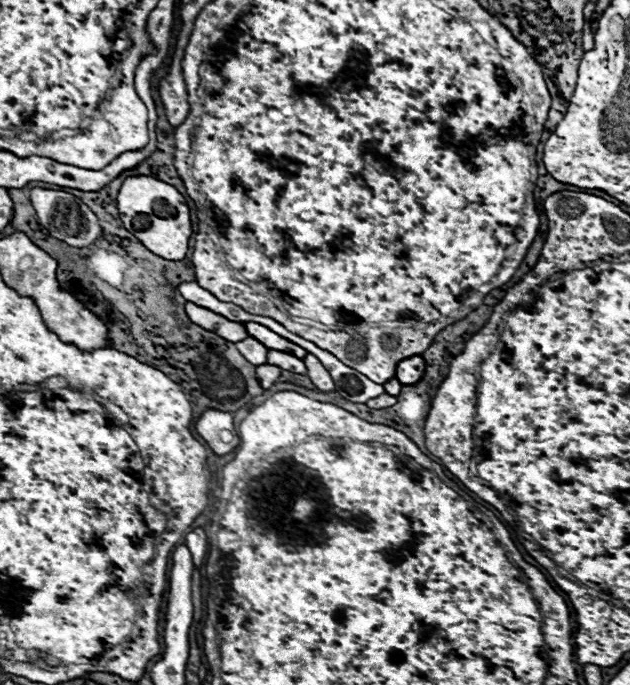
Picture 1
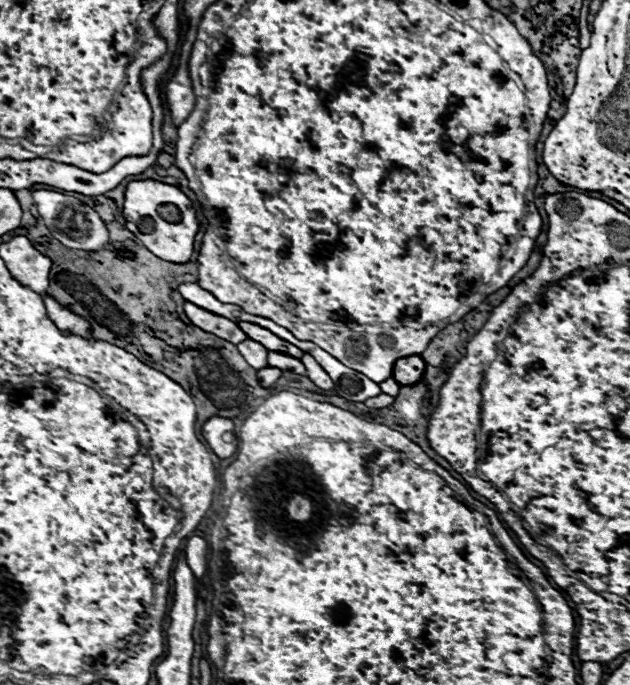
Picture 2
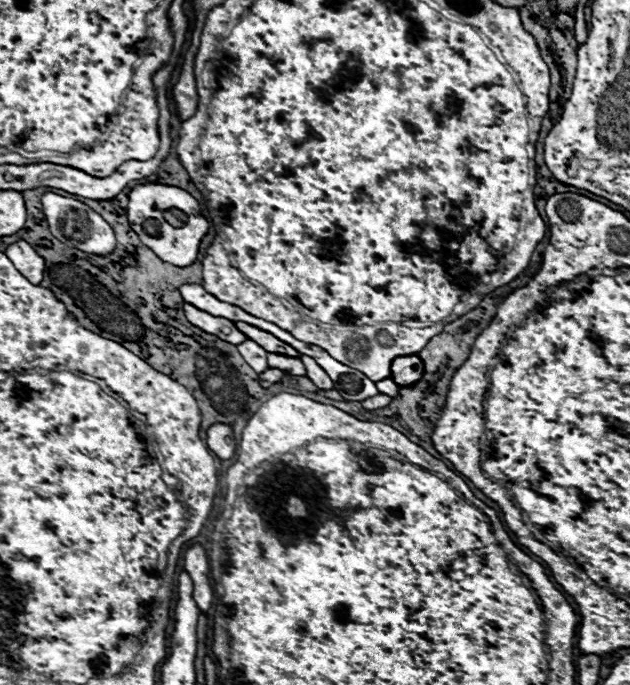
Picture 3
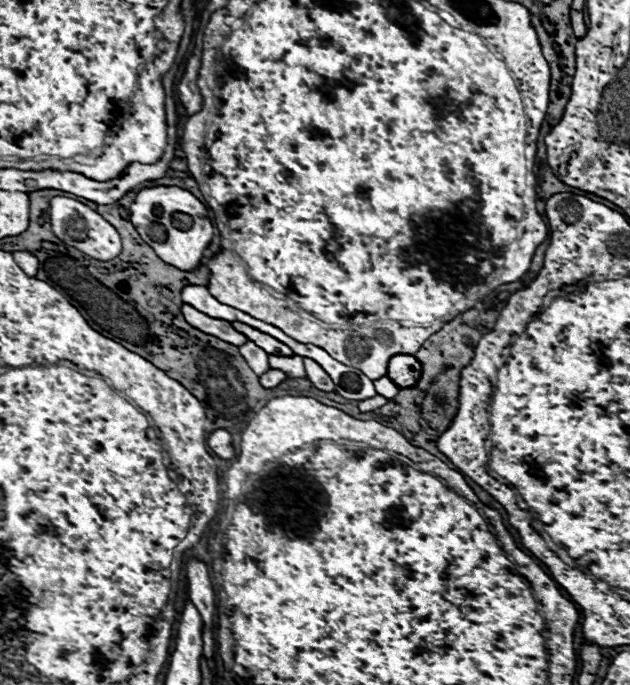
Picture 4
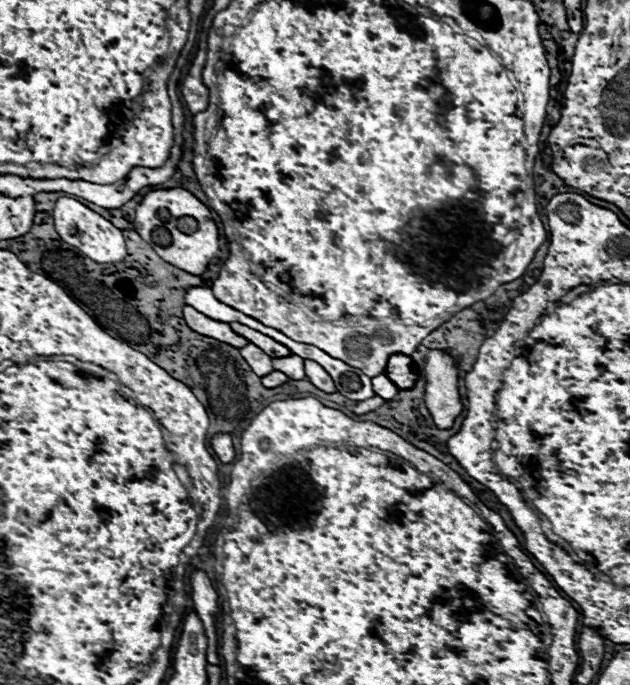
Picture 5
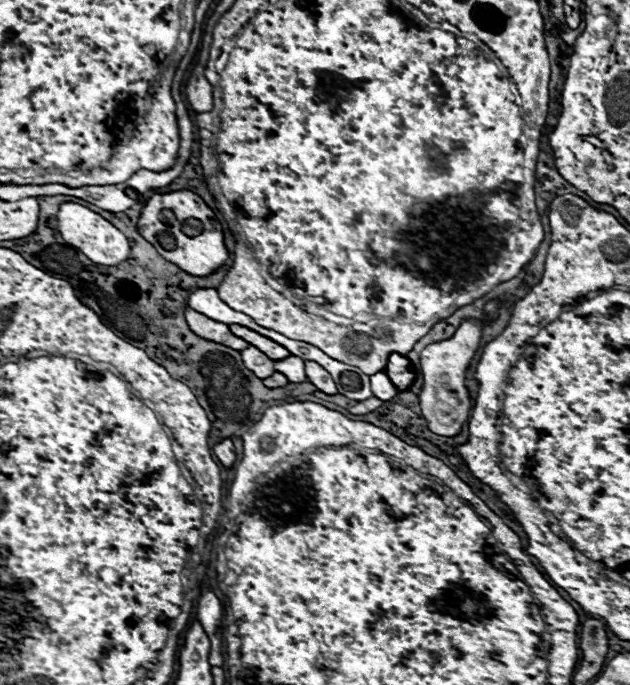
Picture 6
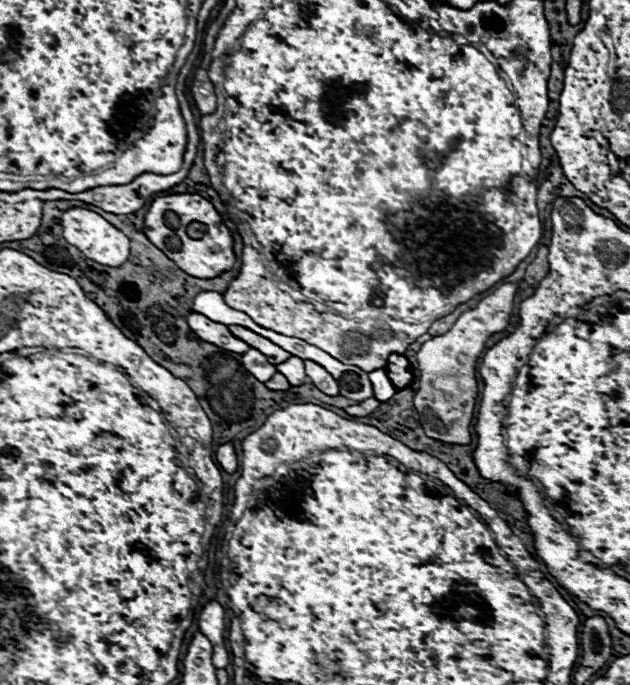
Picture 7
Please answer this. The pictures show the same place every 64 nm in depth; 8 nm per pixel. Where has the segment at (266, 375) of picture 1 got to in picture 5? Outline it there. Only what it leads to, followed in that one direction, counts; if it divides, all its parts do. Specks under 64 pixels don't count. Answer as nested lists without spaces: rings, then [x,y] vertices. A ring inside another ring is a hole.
[[[272,370],[272,374],[268,374],[268,376],[264,376],[264,378],[262,378],[262,384],[264,384],[264,386],[268,386],[268,388],[276,388],[276,386],[284,384],[286,380],[288,380],[288,378],[286,378],[282,372]]]

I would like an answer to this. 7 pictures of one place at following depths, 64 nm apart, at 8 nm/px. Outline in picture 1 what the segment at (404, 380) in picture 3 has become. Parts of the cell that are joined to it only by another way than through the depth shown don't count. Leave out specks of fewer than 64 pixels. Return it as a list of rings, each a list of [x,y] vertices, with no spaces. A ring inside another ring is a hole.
[[[422,356],[406,358],[404,362],[400,362],[400,366],[396,366],[396,378],[402,384],[414,384],[424,376],[424,368],[426,368],[426,362]]]

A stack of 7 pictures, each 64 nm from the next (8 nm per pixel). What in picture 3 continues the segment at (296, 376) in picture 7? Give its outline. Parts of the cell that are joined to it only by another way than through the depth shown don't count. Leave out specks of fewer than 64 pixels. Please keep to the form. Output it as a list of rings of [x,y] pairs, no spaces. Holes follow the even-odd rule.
[[[268,354],[268,366],[278,368],[278,370],[288,372],[288,374],[294,374],[294,376],[306,374],[300,358],[290,358],[290,356],[284,356],[284,354]]]

